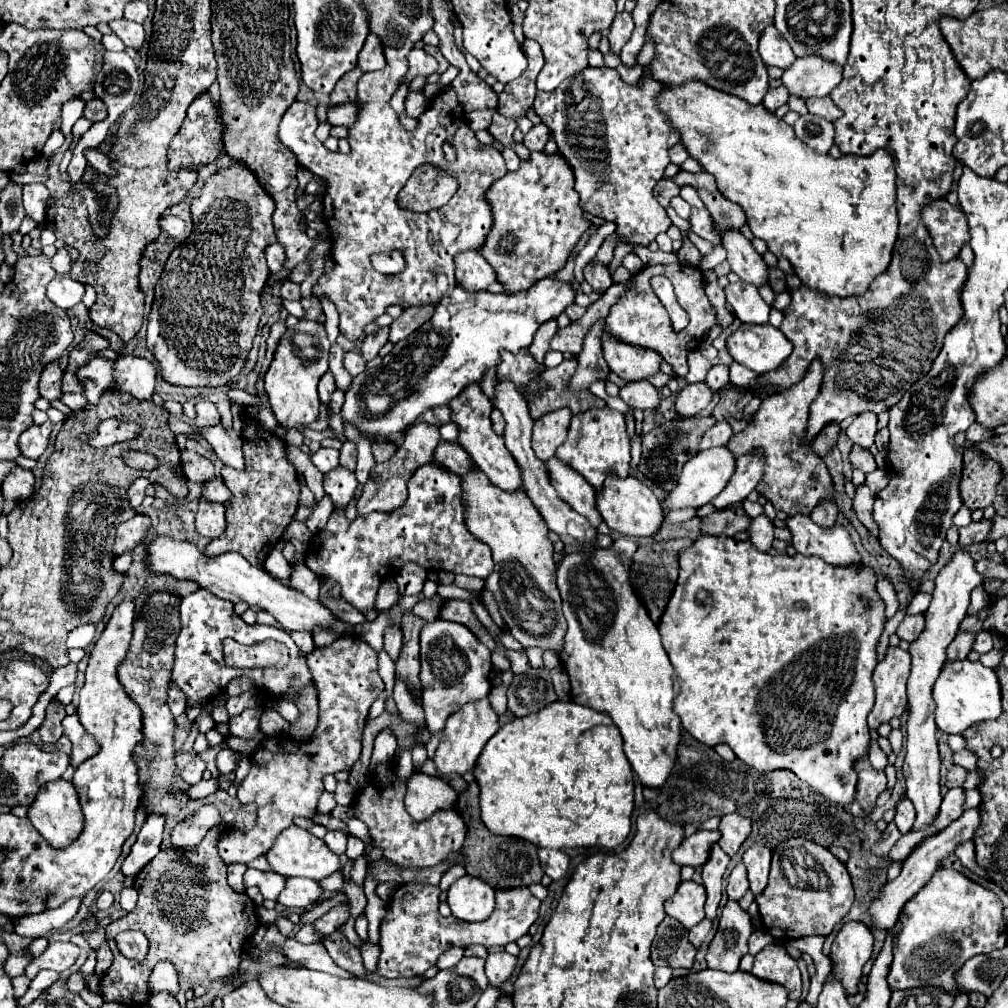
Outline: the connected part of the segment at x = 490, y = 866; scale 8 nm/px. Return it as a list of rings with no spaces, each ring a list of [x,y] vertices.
[[[475,781],[469,783],[465,795],[457,799],[457,813],[465,819],[469,833],[461,851],[467,853],[467,873],[487,881],[493,889],[511,889],[511,887],[527,887],[531,883],[539,883],[543,877],[543,869],[537,859],[537,845],[519,839],[519,837],[501,837],[491,833],[481,821],[479,811],[479,785]]]

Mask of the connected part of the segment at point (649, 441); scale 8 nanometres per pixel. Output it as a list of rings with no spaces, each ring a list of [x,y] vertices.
[[[711,415],[707,417],[693,417],[693,419],[673,419],[673,421],[667,421],[667,423],[661,423],[657,425],[653,431],[645,433],[641,437],[643,441],[643,457],[641,457],[641,463],[639,463],[639,471],[655,485],[659,485],[663,491],[673,491],[675,489],[675,483],[681,475],[681,469],[683,465],[699,453],[699,441],[703,437],[703,433],[707,429],[711,429],[715,425],[715,419]]]

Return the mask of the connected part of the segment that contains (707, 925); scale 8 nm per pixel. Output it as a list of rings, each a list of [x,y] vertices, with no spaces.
[[[703,919],[695,929],[689,931],[689,939],[691,939],[691,943],[695,945],[695,949],[701,947],[701,943],[703,943],[703,939],[709,935],[709,931],[711,931],[711,921],[707,921],[707,919]]]

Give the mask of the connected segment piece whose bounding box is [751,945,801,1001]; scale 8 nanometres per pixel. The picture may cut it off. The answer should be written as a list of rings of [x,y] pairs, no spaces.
[[[769,945],[759,951],[755,955],[751,973],[759,979],[783,985],[789,991],[789,999],[801,999],[801,971],[797,967],[797,961],[785,951],[785,947]]]

